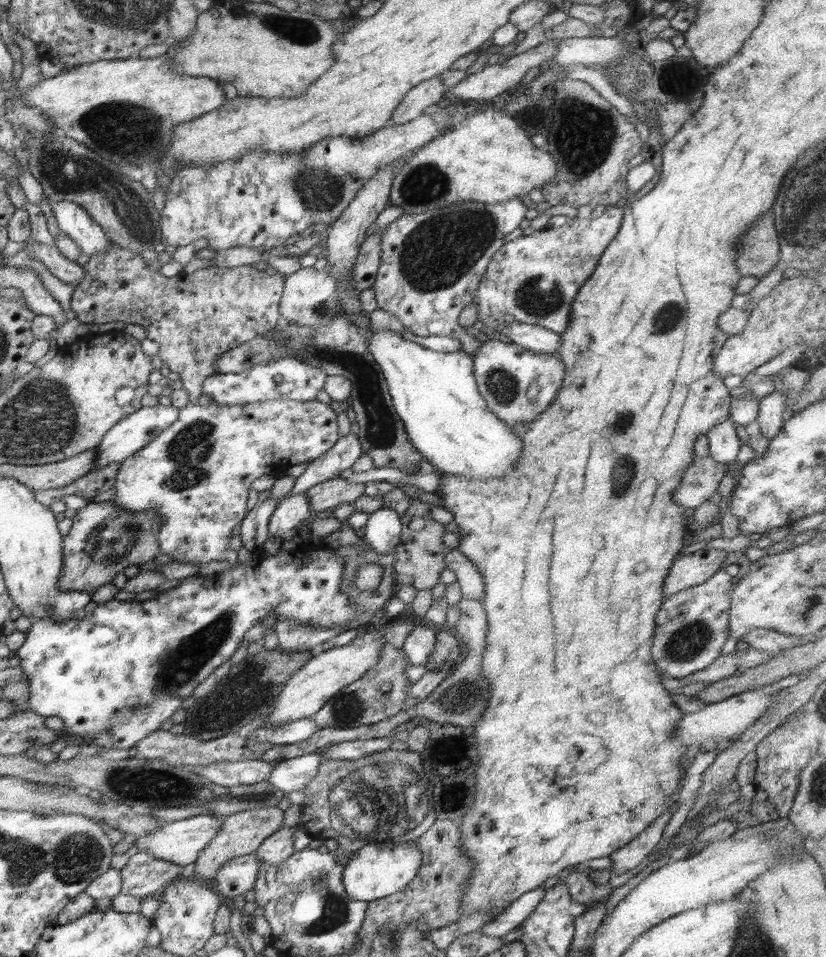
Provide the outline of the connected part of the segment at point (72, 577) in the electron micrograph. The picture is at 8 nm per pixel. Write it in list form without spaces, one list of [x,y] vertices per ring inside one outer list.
[[[112,501],[92,502],[78,510],[72,520],[72,527],[68,534],[63,536],[62,542],[63,561],[58,588],[64,592],[74,590],[92,596],[98,588],[113,583],[113,579],[125,568],[143,565],[147,562],[152,563],[161,554],[157,536],[163,522],[161,516],[152,509],[135,513],[121,509]]]

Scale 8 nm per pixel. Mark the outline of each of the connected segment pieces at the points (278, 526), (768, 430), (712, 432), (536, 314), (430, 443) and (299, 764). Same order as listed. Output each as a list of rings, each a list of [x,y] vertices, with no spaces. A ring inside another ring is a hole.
[[[307,492],[282,498],[280,504],[277,504],[274,514],[270,517],[269,536],[285,537],[292,535],[296,526],[311,514]]]
[[[780,388],[759,400],[759,415],[756,420],[759,422],[761,433],[769,439],[774,438],[784,424],[788,408],[786,397],[785,390]]]
[[[728,419],[712,427],[706,434],[710,457],[716,462],[729,465],[737,460],[742,445],[736,435],[736,424]]]
[[[623,204],[606,208],[599,218],[569,218],[564,226],[547,227],[504,242],[489,262],[486,272],[474,291],[473,302],[478,305],[478,318],[485,324],[488,332],[500,330],[509,322],[536,324],[562,334],[569,325],[571,306],[582,285],[594,272],[602,253],[614,240],[621,228]]]
[[[367,322],[364,325],[371,332],[368,352],[382,369],[394,410],[407,432],[407,440],[423,460],[435,468],[435,472],[467,476],[474,480],[488,480],[507,472],[517,462],[517,458],[522,454],[522,439],[490,412],[473,373],[472,357],[462,350],[450,353],[432,352],[412,341],[406,341],[401,334],[391,330],[373,332]]]
[[[318,752],[280,761],[272,769],[267,781],[285,793],[302,791],[317,775],[321,759]]]

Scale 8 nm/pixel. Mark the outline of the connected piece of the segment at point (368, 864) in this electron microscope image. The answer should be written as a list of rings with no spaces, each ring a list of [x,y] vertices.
[[[400,841],[394,844],[387,842],[382,845],[365,844],[354,854],[351,854],[350,861],[344,867],[342,882],[345,891],[351,899],[367,903],[400,892],[416,878],[422,859],[422,851],[413,842]]]

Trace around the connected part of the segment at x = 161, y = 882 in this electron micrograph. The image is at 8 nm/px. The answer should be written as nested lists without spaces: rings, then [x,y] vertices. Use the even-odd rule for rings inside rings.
[[[138,851],[128,858],[127,864],[121,869],[121,893],[142,900],[181,877],[182,870],[179,864],[159,859],[149,852]]]

